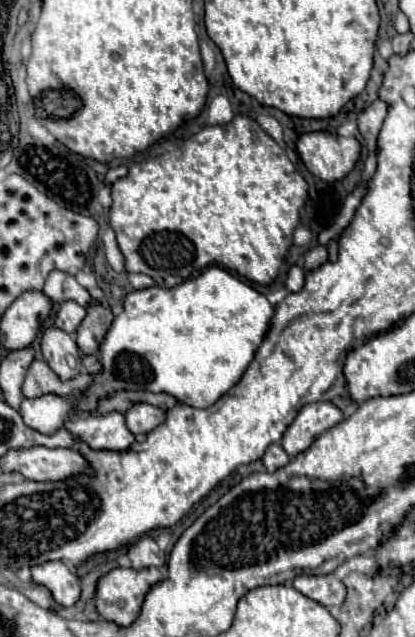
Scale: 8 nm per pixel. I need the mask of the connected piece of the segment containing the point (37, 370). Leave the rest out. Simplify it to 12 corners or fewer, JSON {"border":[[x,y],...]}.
{"border":[[45,361],[27,369],[21,391],[29,399],[69,397],[93,381],[91,373],[61,381]]}

